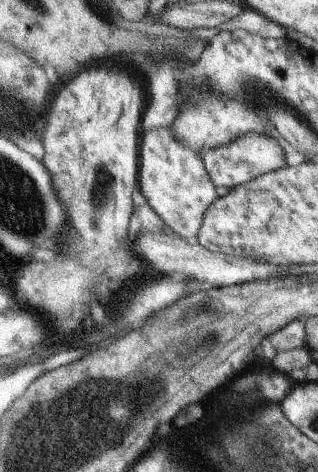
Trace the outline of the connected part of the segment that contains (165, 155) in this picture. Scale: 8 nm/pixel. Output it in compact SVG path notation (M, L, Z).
M170 127L144 130L141 133L141 164L138 184L149 205L162 218L170 232L187 241L196 241L201 231L203 216L210 209L221 191L210 181L201 154L183 145L171 133Z

